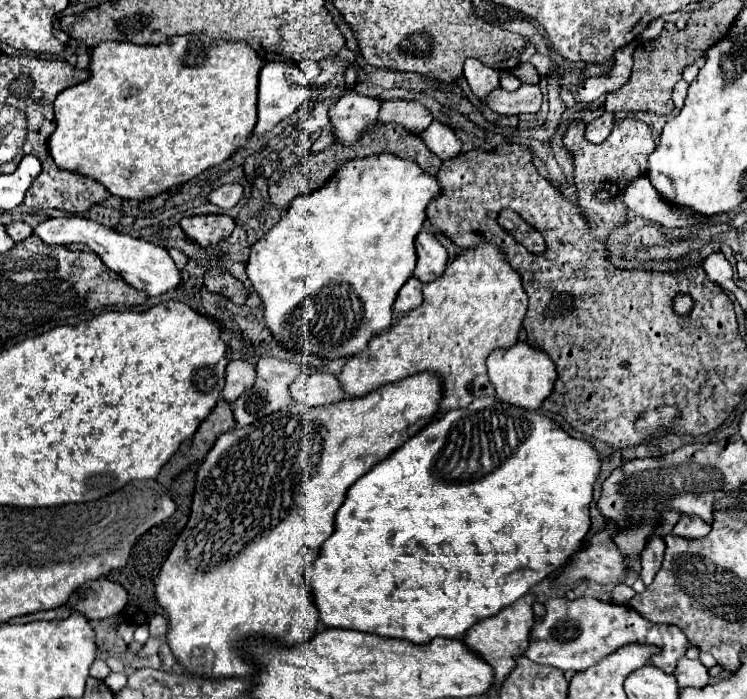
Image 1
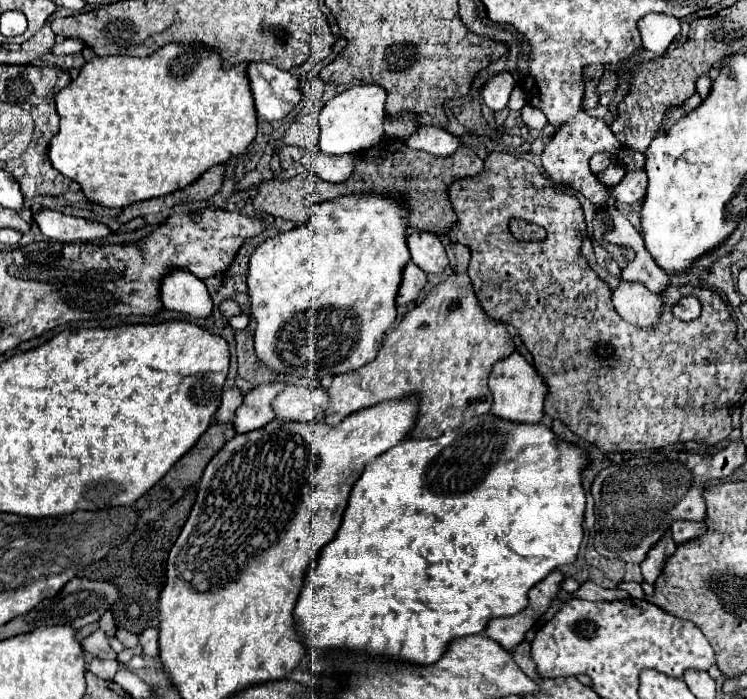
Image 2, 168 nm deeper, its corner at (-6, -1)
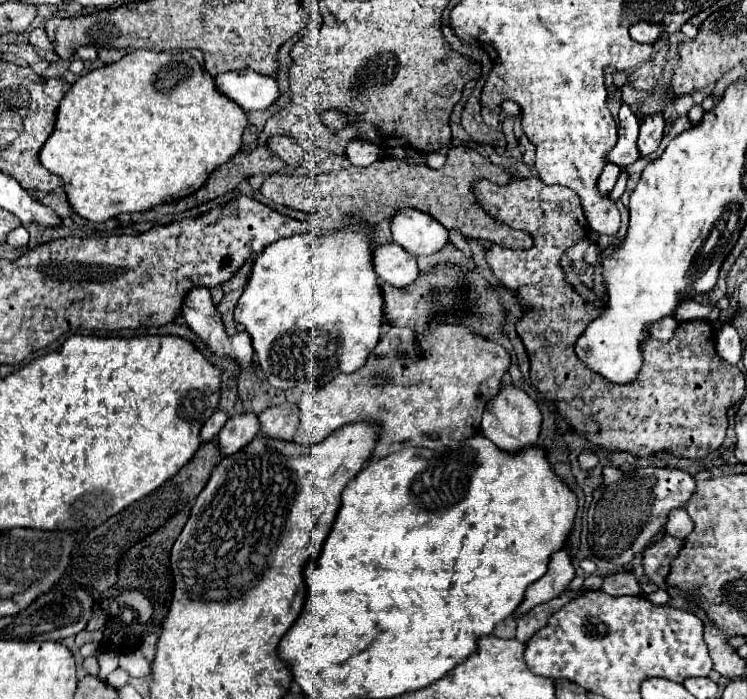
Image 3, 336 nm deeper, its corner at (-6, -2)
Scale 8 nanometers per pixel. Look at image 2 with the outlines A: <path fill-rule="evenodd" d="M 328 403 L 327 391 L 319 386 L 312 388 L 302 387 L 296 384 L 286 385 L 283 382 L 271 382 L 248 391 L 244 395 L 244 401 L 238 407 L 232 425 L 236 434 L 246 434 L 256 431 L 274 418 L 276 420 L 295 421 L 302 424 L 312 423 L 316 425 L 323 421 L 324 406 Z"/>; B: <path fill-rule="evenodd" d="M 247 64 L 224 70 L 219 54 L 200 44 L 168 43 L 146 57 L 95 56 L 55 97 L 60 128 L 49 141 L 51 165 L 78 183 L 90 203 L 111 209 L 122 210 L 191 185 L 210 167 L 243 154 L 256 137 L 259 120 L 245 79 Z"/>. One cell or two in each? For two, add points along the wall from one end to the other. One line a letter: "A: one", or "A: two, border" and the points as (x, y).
A: two, border (287, 385), (270, 401), (271, 411), (275, 417)
B: one

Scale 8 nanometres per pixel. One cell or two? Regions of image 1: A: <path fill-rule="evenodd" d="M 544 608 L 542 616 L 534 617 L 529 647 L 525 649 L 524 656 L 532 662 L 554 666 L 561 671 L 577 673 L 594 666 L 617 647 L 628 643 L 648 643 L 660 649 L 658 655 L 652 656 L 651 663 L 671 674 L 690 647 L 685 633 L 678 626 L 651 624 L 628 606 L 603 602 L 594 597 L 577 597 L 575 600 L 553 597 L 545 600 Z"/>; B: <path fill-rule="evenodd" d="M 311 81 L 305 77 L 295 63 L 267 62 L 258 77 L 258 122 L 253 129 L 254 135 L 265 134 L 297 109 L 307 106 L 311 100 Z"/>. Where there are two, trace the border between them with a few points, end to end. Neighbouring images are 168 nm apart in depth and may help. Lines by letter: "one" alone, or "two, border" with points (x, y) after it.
A: one
B: one

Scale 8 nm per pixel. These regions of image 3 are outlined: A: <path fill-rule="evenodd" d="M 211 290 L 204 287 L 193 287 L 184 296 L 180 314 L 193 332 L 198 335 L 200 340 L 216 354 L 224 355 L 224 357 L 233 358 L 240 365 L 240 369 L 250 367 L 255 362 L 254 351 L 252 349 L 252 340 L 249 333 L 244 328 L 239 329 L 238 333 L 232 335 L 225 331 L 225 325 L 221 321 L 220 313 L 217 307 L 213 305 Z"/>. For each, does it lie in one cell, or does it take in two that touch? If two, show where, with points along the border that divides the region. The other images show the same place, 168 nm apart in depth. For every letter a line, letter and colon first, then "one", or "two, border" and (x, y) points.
A: one

